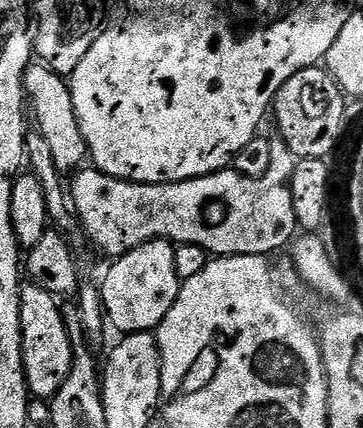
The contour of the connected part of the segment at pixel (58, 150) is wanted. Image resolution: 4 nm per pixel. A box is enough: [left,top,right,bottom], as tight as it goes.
[26,65,88,173]

